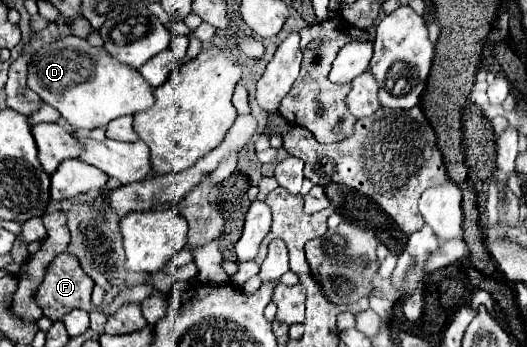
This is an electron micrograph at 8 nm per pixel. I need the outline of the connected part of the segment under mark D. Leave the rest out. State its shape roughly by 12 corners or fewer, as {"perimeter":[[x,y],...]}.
{"perimeter":[[77,36],[45,44],[27,86],[73,130],[147,110],[153,88]]}

